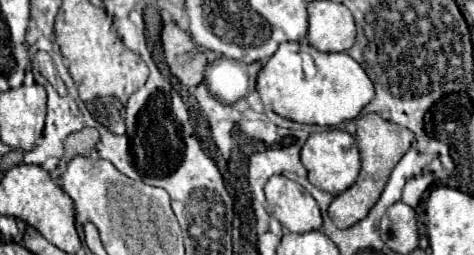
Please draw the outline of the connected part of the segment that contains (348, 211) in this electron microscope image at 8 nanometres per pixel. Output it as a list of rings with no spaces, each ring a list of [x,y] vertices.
[[[364,113],[364,115],[360,115],[356,125],[358,125],[356,143],[358,143],[358,149],[360,149],[362,169],[360,169],[358,181],[352,187],[348,187],[346,191],[338,193],[334,197],[334,201],[330,203],[328,215],[336,223],[338,229],[348,229],[348,227],[352,227],[354,223],[362,221],[368,215],[372,205],[382,195],[392,169],[396,167],[396,163],[402,159],[402,155],[408,151],[408,147],[414,141],[414,133],[412,131],[408,131],[406,127],[400,127],[400,125],[396,125],[392,121],[384,121],[378,113]]]

